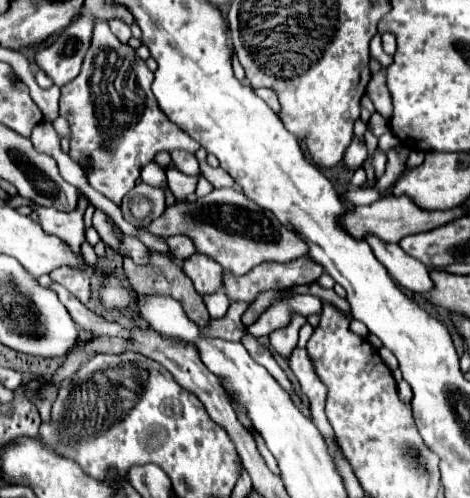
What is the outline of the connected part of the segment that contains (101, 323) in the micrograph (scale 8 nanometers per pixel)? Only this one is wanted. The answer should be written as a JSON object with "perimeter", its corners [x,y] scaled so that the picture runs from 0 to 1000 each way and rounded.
{"perimeter":[[[109,570],[109,578],[121,586],[126,602],[143,614],[147,631],[155,635],[155,643],[164,647],[168,659],[177,659],[177,663],[185,663],[185,667],[194,667],[194,671],[202,671],[202,675],[223,675],[223,671],[228,671],[228,675],[270,675],[270,667],[266,667],[262,655],[253,655],[249,647],[236,647],[236,643],[219,639],[215,631],[189,622],[189,618],[185,618],[177,606],[168,606],[147,582],[130,578],[126,570]]]}

